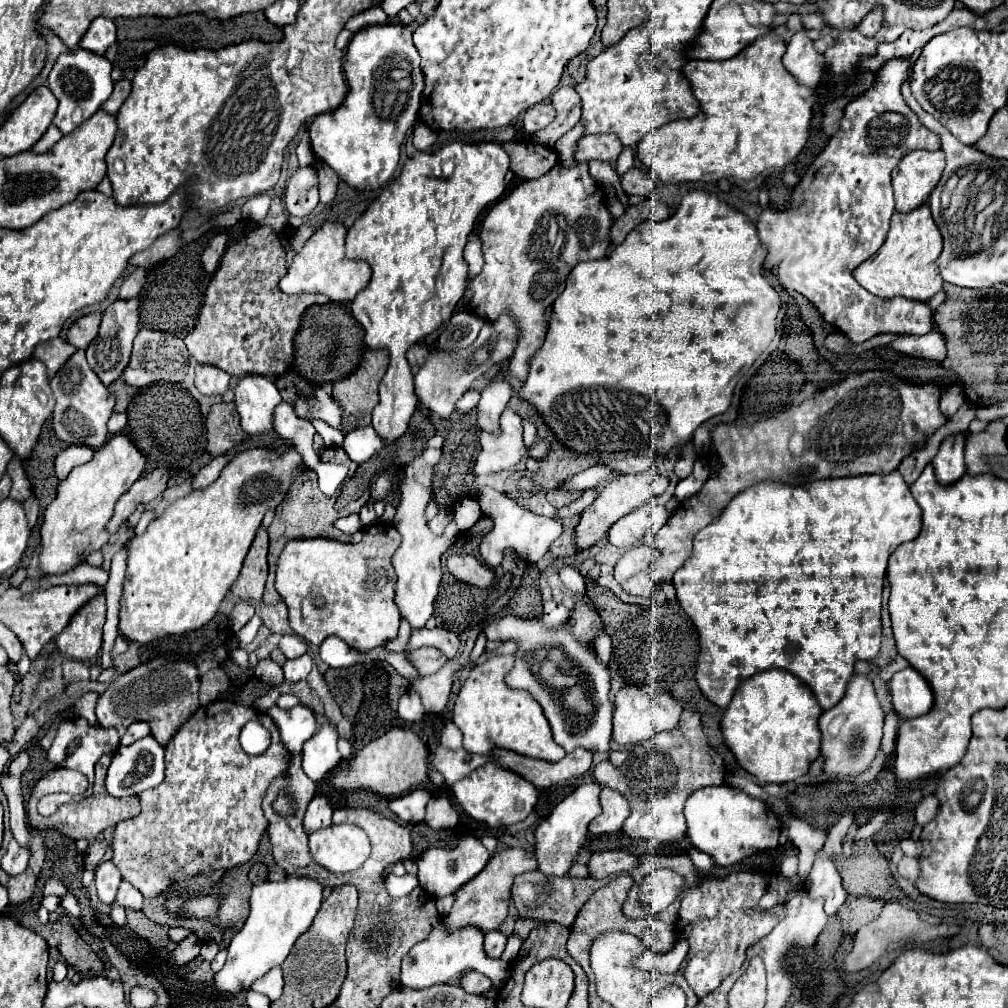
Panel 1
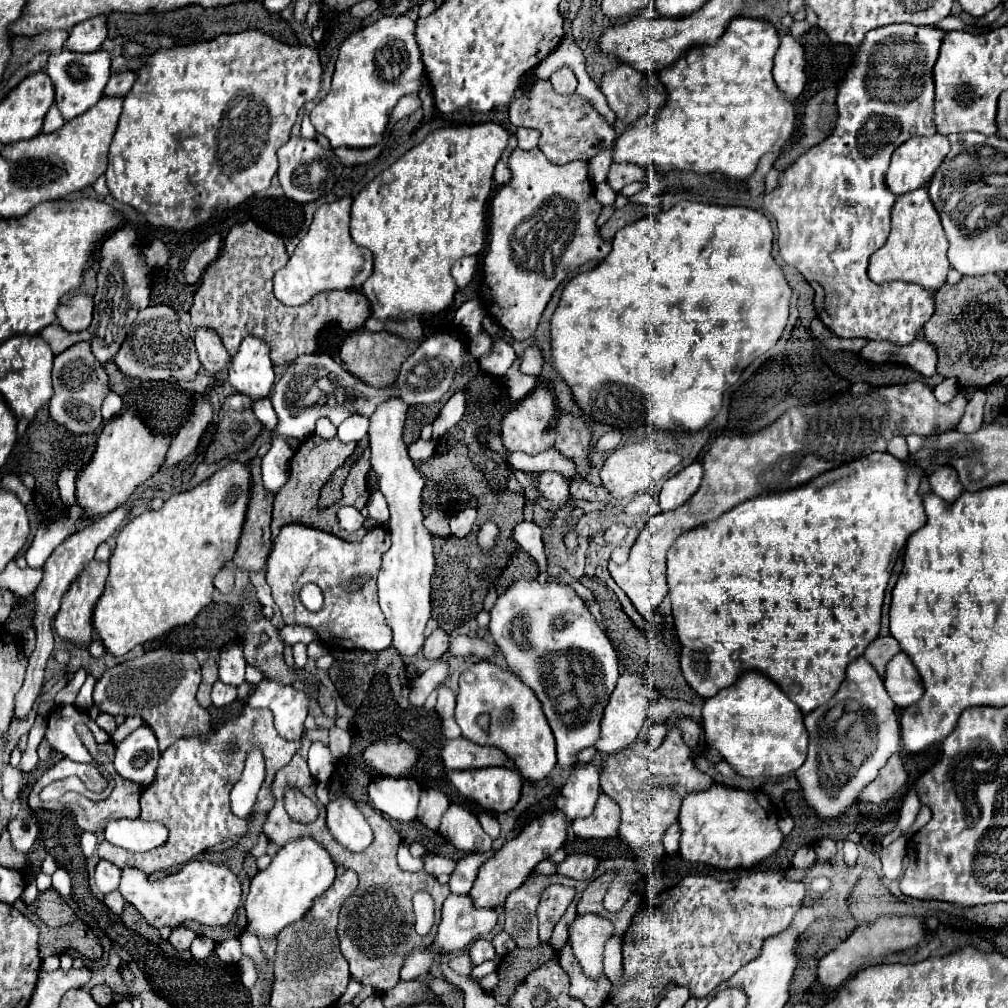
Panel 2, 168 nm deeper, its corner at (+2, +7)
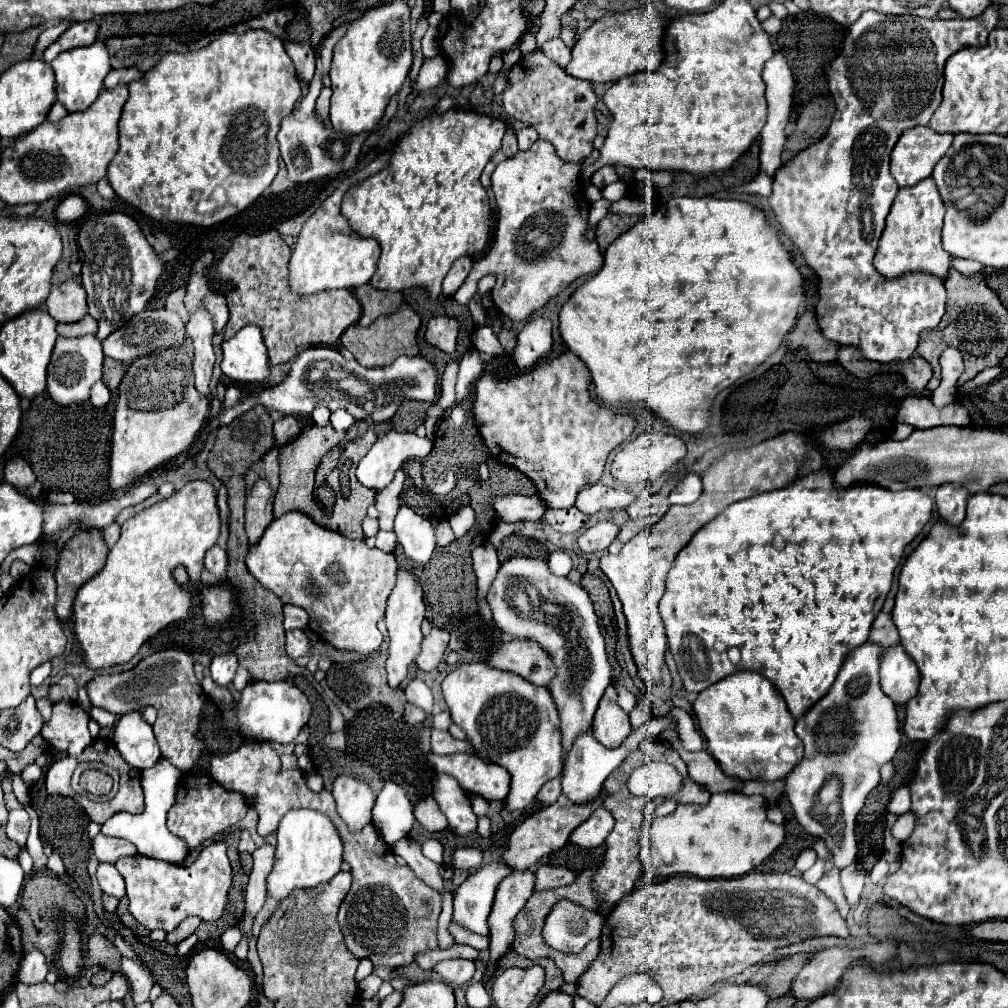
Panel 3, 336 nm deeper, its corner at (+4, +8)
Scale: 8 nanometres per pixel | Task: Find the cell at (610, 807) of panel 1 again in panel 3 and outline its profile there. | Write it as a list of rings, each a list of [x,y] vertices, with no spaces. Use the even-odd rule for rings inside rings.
[[[597,808],[589,820],[585,820],[577,830],[573,830],[571,840],[581,848],[595,848],[605,842],[609,832],[615,826],[615,818],[607,808]]]

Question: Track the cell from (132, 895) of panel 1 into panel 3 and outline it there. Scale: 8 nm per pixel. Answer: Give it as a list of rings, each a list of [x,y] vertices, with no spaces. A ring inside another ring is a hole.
[[[213,842],[205,846],[199,852],[197,860],[185,866],[169,864],[147,856],[127,856],[119,858],[115,868],[127,884],[129,912],[141,926],[149,930],[161,928],[165,932],[171,932],[179,926],[181,920],[189,916],[197,916],[203,922],[217,922],[229,906],[227,894],[231,890],[233,870],[225,854],[225,842]]]

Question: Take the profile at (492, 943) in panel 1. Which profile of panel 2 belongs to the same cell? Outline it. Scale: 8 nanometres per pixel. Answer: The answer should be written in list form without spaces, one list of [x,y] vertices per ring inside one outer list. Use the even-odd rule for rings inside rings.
[[[479,939],[471,945],[471,961],[473,965],[481,965],[485,961],[491,961],[495,959],[495,949],[491,945],[491,941],[485,941],[485,939]]]

